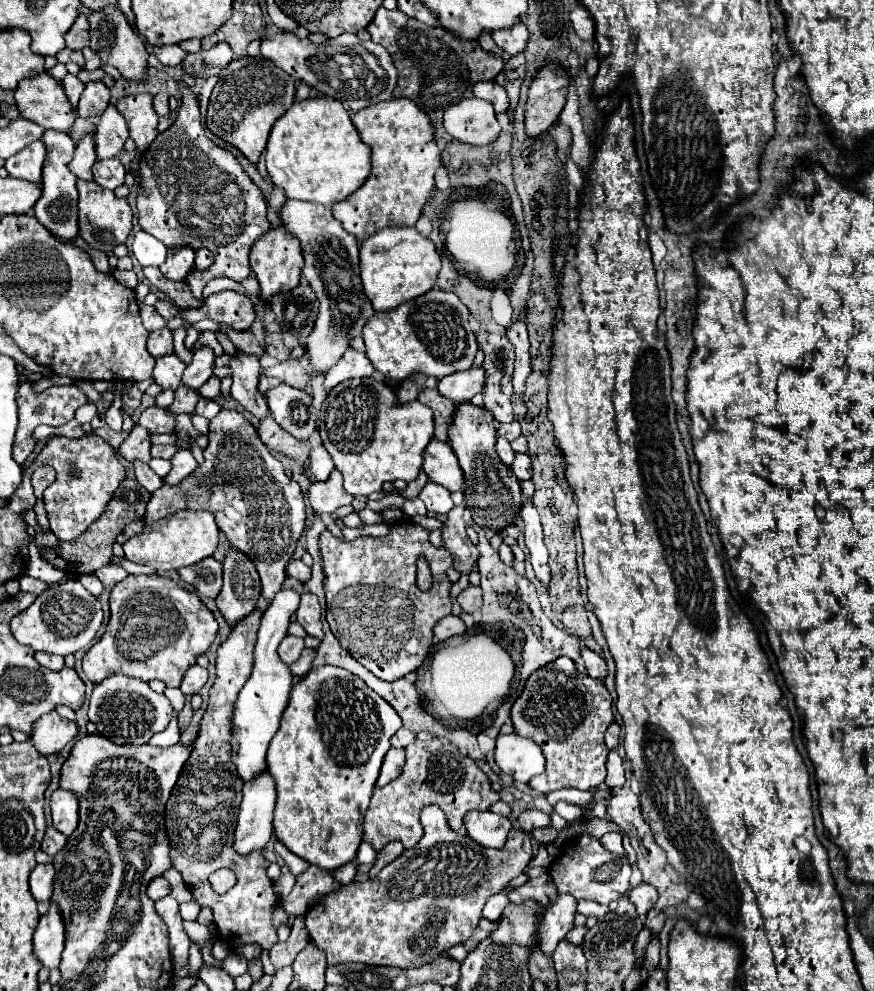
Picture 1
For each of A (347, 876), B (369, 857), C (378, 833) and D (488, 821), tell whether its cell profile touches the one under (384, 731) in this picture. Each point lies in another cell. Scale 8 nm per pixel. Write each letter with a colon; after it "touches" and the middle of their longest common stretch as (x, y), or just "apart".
A: touches (344, 864)
B: touches (357, 850)
C: touches (365, 813)
D: apart

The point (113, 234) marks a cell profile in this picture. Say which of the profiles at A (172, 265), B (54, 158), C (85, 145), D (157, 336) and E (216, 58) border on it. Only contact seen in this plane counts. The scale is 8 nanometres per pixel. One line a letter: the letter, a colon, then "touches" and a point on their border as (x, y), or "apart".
A: apart
B: touches (77, 207)
C: touches (84, 179)
D: apart
E: apart

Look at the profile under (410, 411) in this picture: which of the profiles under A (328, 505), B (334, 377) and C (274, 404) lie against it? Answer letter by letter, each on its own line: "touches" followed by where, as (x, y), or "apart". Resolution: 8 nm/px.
A: touches (343, 482)
B: touches (349, 379)
C: touches (316, 420)

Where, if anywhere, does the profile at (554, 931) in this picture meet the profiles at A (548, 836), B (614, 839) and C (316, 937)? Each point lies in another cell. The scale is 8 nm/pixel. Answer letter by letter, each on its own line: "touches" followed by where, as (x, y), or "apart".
A: apart
B: apart
C: touches (553, 903)

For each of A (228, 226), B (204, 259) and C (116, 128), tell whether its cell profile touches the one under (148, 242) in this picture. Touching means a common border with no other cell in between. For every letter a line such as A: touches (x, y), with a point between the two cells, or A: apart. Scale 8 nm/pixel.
A: touches (155, 237)
B: apart
C: apart

